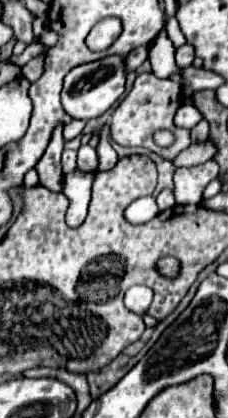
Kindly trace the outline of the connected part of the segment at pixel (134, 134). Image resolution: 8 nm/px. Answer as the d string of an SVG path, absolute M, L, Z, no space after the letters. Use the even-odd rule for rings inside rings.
M144 72L138 74L134 88L130 90L130 94L120 102L120 106L116 108L116 112L112 114L112 122L110 122L110 136L114 138L114 142L118 142L120 146L140 146L140 148L148 148L150 152L156 154L178 154L180 150L188 148L190 142L190 130L188 128L178 128L174 124L174 114L182 104L182 86L174 80L162 80L158 76L154 76L152 72ZM158 128L168 128L176 134L176 144L172 148L160 148L154 144L152 134Z

